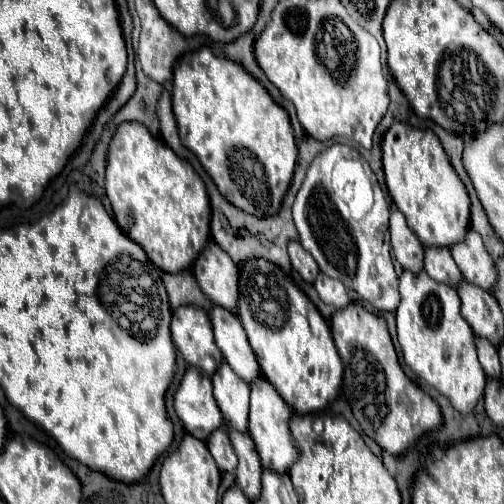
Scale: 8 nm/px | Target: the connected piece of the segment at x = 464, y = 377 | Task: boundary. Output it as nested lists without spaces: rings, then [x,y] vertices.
[[[405,270],[399,276],[399,292],[401,292],[401,304],[397,308],[397,340],[403,350],[405,364],[419,376],[423,378],[429,386],[439,390],[443,396],[447,396],[453,404],[453,408],[461,414],[469,414],[477,400],[483,396],[487,376],[483,374],[483,368],[479,366],[477,360],[477,350],[475,350],[475,332],[467,324],[467,320],[461,316],[461,300],[455,288],[439,284],[431,280],[425,272],[411,274]]]

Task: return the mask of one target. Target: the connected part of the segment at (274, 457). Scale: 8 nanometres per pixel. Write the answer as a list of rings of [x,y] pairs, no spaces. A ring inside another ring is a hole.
[[[259,378],[251,384],[251,408],[249,408],[249,434],[255,442],[255,448],[259,452],[261,464],[267,470],[275,470],[277,474],[289,472],[293,466],[295,458],[299,456],[299,448],[291,436],[289,430],[289,418],[291,418],[291,408],[279,398],[277,390],[265,380]]]

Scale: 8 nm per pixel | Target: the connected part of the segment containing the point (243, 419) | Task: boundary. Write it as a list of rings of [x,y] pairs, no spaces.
[[[223,362],[219,370],[213,374],[213,396],[221,414],[225,418],[225,426],[229,430],[247,432],[247,406],[249,406],[249,384],[243,382],[229,366]]]

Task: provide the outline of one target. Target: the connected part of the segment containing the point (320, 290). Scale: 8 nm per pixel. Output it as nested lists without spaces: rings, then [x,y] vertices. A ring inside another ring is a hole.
[[[319,272],[317,280],[315,280],[315,290],[319,294],[319,298],[325,302],[325,304],[333,304],[335,308],[345,308],[351,298],[349,298],[349,292],[347,288],[343,286],[343,282],[335,280],[335,278],[329,278],[325,276],[323,272]]]

